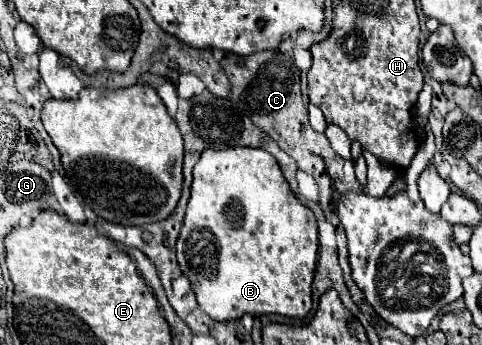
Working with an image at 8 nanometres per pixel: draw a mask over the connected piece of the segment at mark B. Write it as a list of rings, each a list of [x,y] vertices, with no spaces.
[[[226,148],[200,154],[194,166],[192,196],[176,242],[182,274],[190,280],[200,310],[216,322],[234,322],[244,314],[280,314],[304,318],[312,308],[312,280],[318,252],[318,224],[308,206],[290,190],[272,154],[260,148]]]

